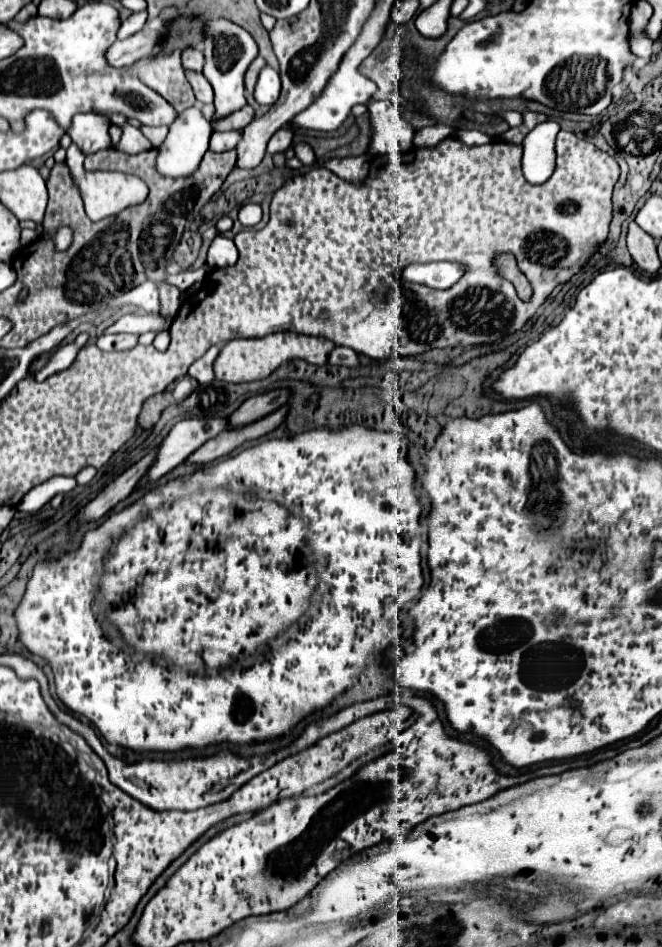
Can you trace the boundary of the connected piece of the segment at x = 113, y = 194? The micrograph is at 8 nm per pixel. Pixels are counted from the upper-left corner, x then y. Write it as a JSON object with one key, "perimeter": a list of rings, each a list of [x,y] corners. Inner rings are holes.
{"perimeter":[[[71,143],[71,147],[67,149],[67,165],[73,173],[73,179],[77,181],[79,189],[81,189],[85,213],[89,215],[89,219],[99,221],[109,215],[117,215],[121,209],[125,209],[129,205],[139,205],[141,201],[145,201],[147,185],[141,179],[97,179],[95,173],[89,173],[83,169],[83,159],[85,159],[83,151],[75,143]]]}

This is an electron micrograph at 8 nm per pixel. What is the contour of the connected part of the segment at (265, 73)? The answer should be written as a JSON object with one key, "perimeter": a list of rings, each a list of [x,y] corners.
{"perimeter":[[[269,65],[259,73],[259,81],[255,85],[255,101],[259,105],[273,105],[277,101],[281,93],[281,79],[279,73],[275,69],[271,69]]]}

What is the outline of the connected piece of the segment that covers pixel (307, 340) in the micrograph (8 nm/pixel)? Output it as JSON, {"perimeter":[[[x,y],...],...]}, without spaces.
{"perimeter":[[[279,331],[261,339],[233,339],[225,343],[221,353],[217,355],[213,363],[213,371],[219,381],[227,381],[227,383],[257,381],[257,379],[269,377],[283,361],[289,361],[289,359],[305,359],[307,363],[313,363],[313,365],[325,365],[333,347],[335,343],[325,337],[299,335],[293,331]]]}

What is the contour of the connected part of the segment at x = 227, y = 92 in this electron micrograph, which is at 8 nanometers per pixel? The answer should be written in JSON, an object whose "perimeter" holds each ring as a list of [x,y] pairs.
{"perimeter":[[[217,17],[217,19],[207,19],[205,21],[205,31],[203,31],[203,55],[205,55],[205,65],[203,65],[203,75],[209,79],[211,87],[215,89],[215,109],[217,117],[229,115],[243,107],[245,101],[245,85],[243,85],[243,75],[251,61],[257,57],[257,43],[255,39],[237,23]]]}

